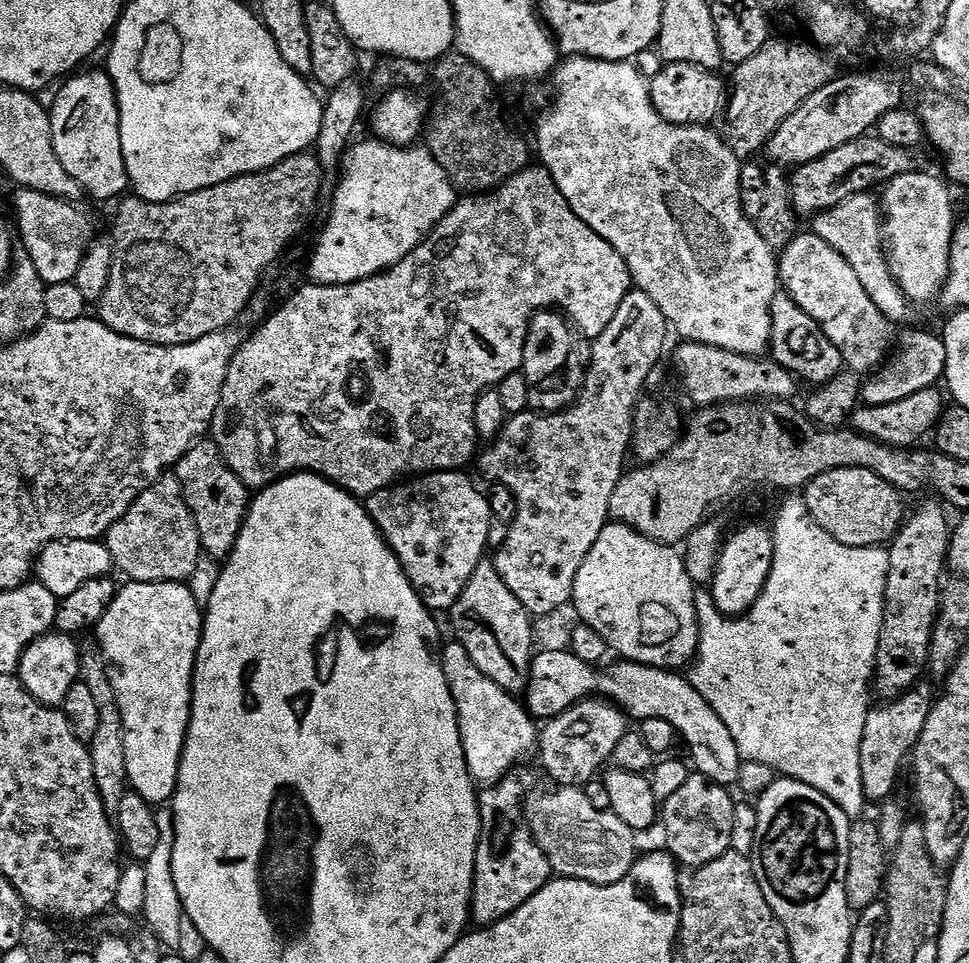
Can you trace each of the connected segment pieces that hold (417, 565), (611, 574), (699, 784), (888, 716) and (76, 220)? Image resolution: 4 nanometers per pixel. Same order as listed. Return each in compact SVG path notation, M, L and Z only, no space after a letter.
M460 470L420 474L378 490L366 500L368 513L400 560L408 581L423 604L436 614L447 613L456 605L462 590L466 590L466 582L470 582L470 574L474 574L489 551L487 535L493 518L489 497L484 492L480 493L464 475Z
M612 522L606 529L606 538L594 542L590 554L586 554L578 578L574 578L570 604L580 615L579 623L590 626L590 630L598 630L598 634L606 638L609 649L620 655L617 657L655 668L680 670L683 664L684 667L691 665L696 659L696 647L700 645L696 593L683 555L675 547L659 544L630 526Z
M694 772L688 776L685 785L673 797L663 801L660 808L660 824L661 826L663 824L666 834L664 846L679 865L683 867L686 865L690 867L690 870L695 870L731 851L734 828L733 810L736 804L727 792L729 791L723 785L715 784L700 773Z
M921 682L909 692L880 705L869 707L866 718L866 730L862 730L860 747L860 769L862 770L862 790L865 801L880 800L888 802L893 799L892 790L900 780L900 771L904 768L904 759L911 757L916 745L922 738L926 718L930 718L934 695L928 682Z
M19 189L14 198L18 236L22 238L25 255L38 270L45 285L67 284L75 281L78 266L95 239L94 222L82 208L69 200L42 194L40 191Z

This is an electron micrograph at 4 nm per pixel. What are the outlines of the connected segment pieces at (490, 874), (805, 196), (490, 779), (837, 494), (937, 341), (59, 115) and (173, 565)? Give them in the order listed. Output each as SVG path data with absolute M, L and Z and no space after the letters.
M484 790L478 796L480 802L480 826L483 835L487 838L481 839L478 850L476 851L476 877L472 883L472 902L470 905L470 920L473 925L487 926L497 924L499 920L505 920L514 910L518 910L524 903L534 894L538 894L538 890L542 890L553 875L550 862L544 857L540 848L535 846L529 847L529 852L520 852L513 858L512 864L507 864L498 853L492 849L492 844L488 841L488 836L492 840L496 840L500 836L500 808L496 805L496 796L492 790Z
M869 134L854 142L846 142L838 150L830 150L822 158L814 158L814 162L806 162L795 169L791 175L792 207L797 217L815 218L821 212L830 210L850 198L863 192L871 193L872 187L889 184L902 174L917 171L917 153L910 148L903 148L882 139L879 134Z
M458 642L451 643L443 645L439 653L440 665L446 674L450 694L456 703L468 773L472 775L473 781L481 785L484 783L484 786L492 786L496 776L507 777L511 773L508 771L531 748L533 751L537 747L538 724L527 707L521 701L520 704L516 701L519 699L513 693L502 690L498 682L492 682L490 678L486 678L486 674L482 674L482 670L478 670L470 654L466 652L466 646Z
M843 468L830 470L808 483L803 489L804 505L808 513L838 542L855 548L874 548L887 545L896 539L905 519L904 500L901 489L878 478L870 470Z
M904 332L901 336L899 333L891 355L863 381L863 403L869 408L890 406L890 402L902 402L902 398L910 398L918 390L933 387L936 379L939 381L945 375L946 360L946 346L936 332Z
M107 71L83 72L65 79L64 89L50 104L54 150L62 166L66 166L87 195L89 192L96 200L115 201L130 188L126 158L122 154L120 103L116 100L116 87Z
M165 474L156 483L150 485L137 500L126 510L126 514L114 526L110 526L106 543L112 563L128 575L129 581L138 584L161 584L170 582L179 584L186 582L198 570L198 562L202 558L198 526L190 514L188 504L184 501L184 487L178 482L175 474Z

